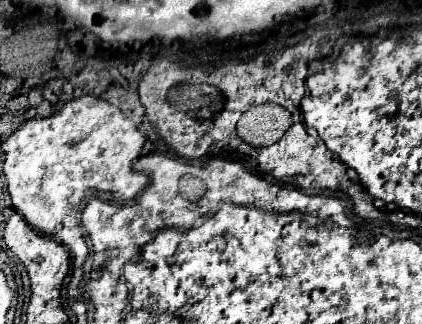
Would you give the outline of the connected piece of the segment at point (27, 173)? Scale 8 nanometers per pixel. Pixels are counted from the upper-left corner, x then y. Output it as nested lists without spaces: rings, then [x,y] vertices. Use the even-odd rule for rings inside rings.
[[[80,96],[66,102],[48,118],[28,120],[14,134],[2,142],[6,154],[4,174],[8,178],[8,192],[12,204],[22,212],[24,220],[46,238],[68,248],[72,258],[70,298],[78,296],[80,268],[88,254],[84,234],[78,226],[78,212],[82,200],[92,194],[110,192],[112,200],[132,200],[148,184],[142,172],[134,172],[132,162],[140,156],[144,134],[122,112],[96,96]]]

